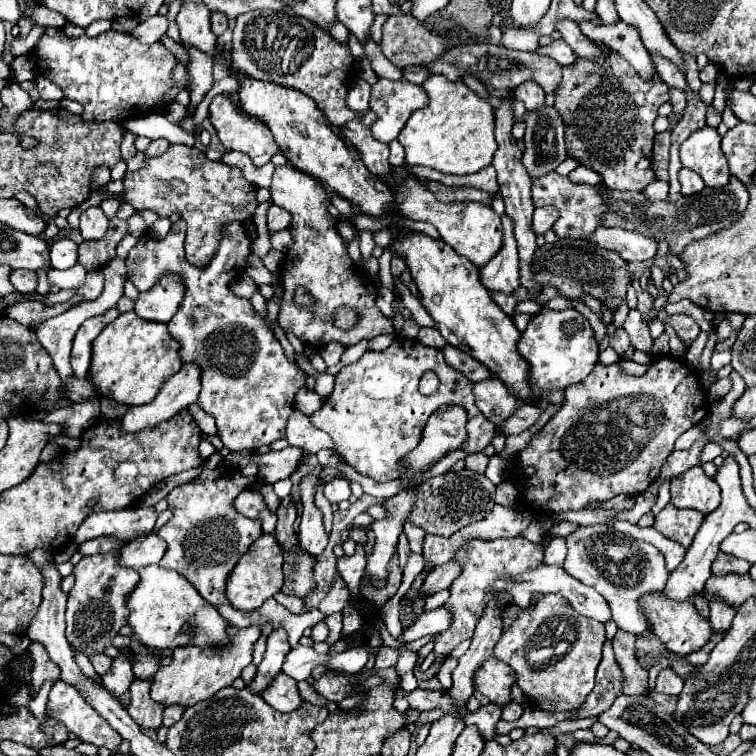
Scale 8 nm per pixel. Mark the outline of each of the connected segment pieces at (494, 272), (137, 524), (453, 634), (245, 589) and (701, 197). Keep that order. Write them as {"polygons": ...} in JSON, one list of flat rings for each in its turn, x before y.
{"polygons":[[[503,216,503,248,493,260,489,260,485,268,481,268,481,284,493,292,513,294,513,290,519,288,517,272,519,256,513,236,513,220,509,220,509,216]],[[125,508,99,514,91,512,75,532,73,540,77,544,83,544,99,536,111,536,121,542,131,542,137,536,151,532,155,520,157,514,153,512,153,508]],[[471,540,471,544,467,548,461,548,461,552,457,552,455,558,461,560,463,572,451,584,451,596,449,596,449,602,445,604,453,612,453,624,447,632,443,632,441,636,435,636,435,648,433,648,435,658,447,658,459,642,473,638,475,624,479,622,489,598,499,598,501,604,507,606,509,596,505,596,503,592,489,594,489,584,493,584,497,576,515,576,533,566,537,568,543,562,543,550,529,540,489,540,489,542]],[[263,534,257,542,251,544,249,552,237,562,235,570,229,576,227,598,233,608,249,612,259,608,267,598,277,594,283,586,283,548,275,540,273,534]],[[730,175,729,184,725,188,703,188,699,194,693,196,681,196,675,202,669,200,657,200,649,202,643,192,621,192,621,190,599,190,603,200,607,202,607,212,603,224,607,228,623,228,623,230,635,230,643,236,649,236,657,242,665,240,669,244,669,250,673,254,681,254,687,244,693,240,707,238,709,234,725,228,731,224,731,220,737,218,741,210,747,208,749,192,737,180]]]}

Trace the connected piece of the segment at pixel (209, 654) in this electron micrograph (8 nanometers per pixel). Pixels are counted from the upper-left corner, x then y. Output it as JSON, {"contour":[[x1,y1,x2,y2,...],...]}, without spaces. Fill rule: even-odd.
{"contour":[[229,626,227,636,229,636,227,648,199,648,199,646,175,648,171,652,171,662,161,666,157,674,153,676,153,686,151,686,153,700,163,706,179,704,179,706,189,708,201,700,211,698,217,690,231,686,241,676,241,670,247,664,251,664,251,650,257,638,261,636,261,628,259,626,247,626,247,628]]}

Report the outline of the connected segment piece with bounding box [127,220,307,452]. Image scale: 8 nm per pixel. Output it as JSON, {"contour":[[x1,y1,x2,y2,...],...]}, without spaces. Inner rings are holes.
{"contour":[[177,220,171,226,169,234,161,240,141,236,137,246,131,248,131,252,127,256,127,278,133,282,133,286,137,290,151,288,155,284,155,280,159,280,159,276,165,272,177,272,185,278,185,286,187,286,185,298,181,302,181,308,177,310,177,314,173,316,173,320,167,326,169,326,171,336,181,346,179,354,181,354,183,362,193,360,193,362,201,364,203,388,199,394,199,406,217,420,219,438,223,440,223,444,231,452,239,452,239,450,257,450,263,444,271,444,279,438,285,438,285,424,293,410,295,394,297,394,297,390,301,390,305,386,307,374,285,356,285,352,283,352,281,344,277,342,277,338,273,336,271,328,255,312,251,302,247,298,235,296,229,290,229,282,237,276,237,273,244,272,247,256,251,254,251,238,247,236,245,226,237,220,233,220,225,226,229,226,229,236,225,236,221,240,221,244,219,244,215,256,211,258,211,262,207,264,207,268,195,268,185,260,185,252,183,252,185,220]]}

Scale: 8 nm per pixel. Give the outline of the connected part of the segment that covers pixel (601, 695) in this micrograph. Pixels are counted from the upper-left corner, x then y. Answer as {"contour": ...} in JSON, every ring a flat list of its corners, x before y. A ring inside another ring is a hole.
{"contour":[[605,642,603,660,596,672,595,687,591,696,577,708,577,714,573,718,589,718,597,716,597,712,605,712,605,708,609,708,609,704,613,704,613,700,621,694,621,682,623,676,613,656,613,646]]}

